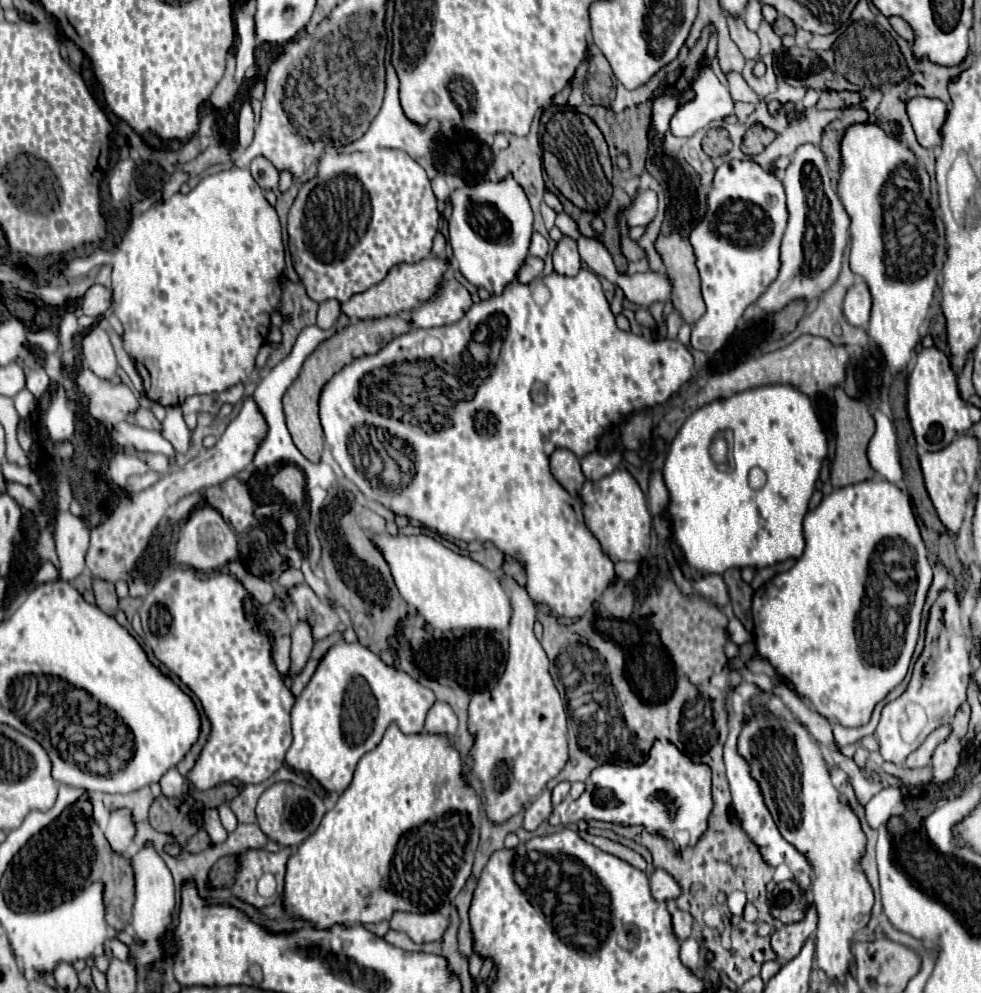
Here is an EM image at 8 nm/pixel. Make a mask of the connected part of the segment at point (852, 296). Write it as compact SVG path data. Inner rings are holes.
M856 282L844 298L844 316L852 326L862 326L870 318L870 292L866 282Z

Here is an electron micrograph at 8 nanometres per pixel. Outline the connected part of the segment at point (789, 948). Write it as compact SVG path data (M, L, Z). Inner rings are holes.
M808 904L808 912L804 912L804 920L796 924L786 924L780 930L772 934L772 948L778 954L778 958L784 958L786 962L800 952L804 946L804 940L816 934L816 908L814 904Z

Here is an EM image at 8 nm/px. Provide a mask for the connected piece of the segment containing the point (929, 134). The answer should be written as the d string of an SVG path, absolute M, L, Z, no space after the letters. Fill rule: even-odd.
M916 96L906 104L908 118L914 126L920 146L934 148L940 144L940 128L946 120L946 104L938 98Z

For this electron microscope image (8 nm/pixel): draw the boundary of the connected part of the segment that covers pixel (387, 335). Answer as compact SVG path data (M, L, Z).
M388 316L388 318L380 318L380 320L358 320L358 324L350 324L344 330L336 332L332 338L324 340L316 348L316 352L312 352L312 356L308 356L308 360L302 366L300 376L292 382L292 386L286 390L286 394L282 398L288 432L292 436L292 442L296 444L296 448L300 450L300 454L304 458L308 458L310 462L318 462L320 454L322 454L322 426L320 426L320 418L318 418L318 398L320 398L320 392L322 392L322 386L326 384L326 380L330 380L344 364L350 364L354 358L372 354L374 340L376 340L376 350L380 350L392 338L408 332L408 330L410 330L410 324L404 322L402 318Z

